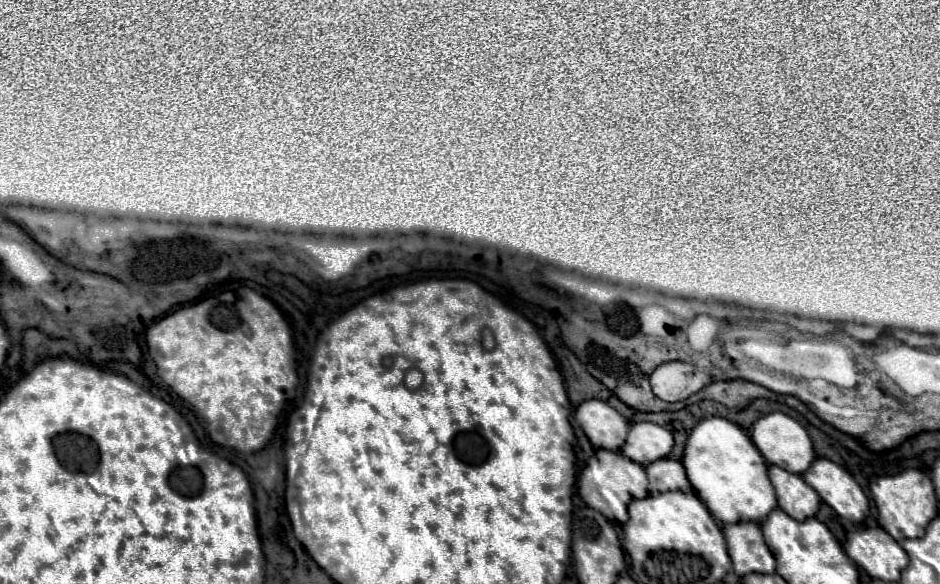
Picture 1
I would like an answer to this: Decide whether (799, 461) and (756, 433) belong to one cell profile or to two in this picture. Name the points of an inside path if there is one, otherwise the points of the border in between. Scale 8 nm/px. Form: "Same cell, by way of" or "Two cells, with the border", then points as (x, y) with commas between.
Same cell, by way of (785, 452)

